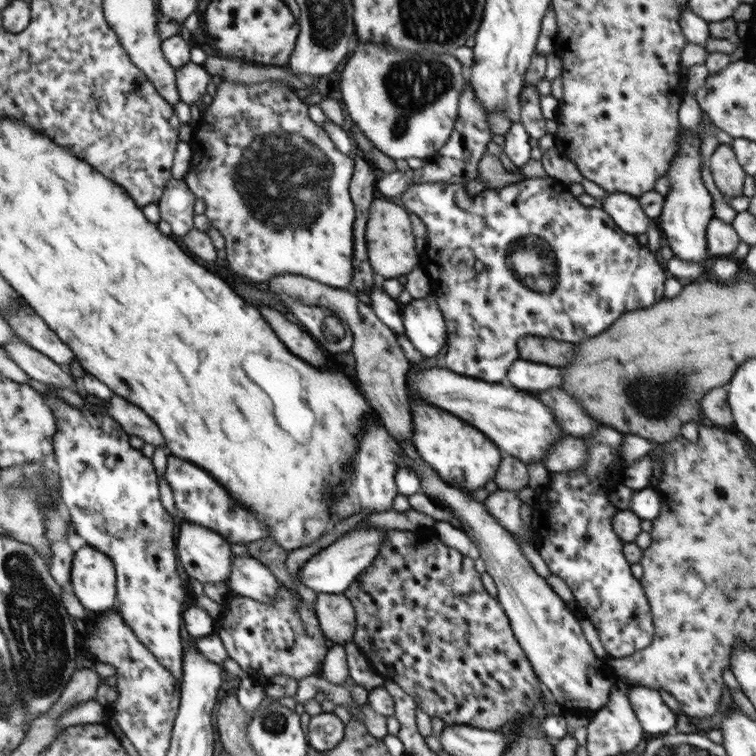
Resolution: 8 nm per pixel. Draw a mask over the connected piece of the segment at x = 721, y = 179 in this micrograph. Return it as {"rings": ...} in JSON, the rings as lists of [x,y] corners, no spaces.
{"rings":[[[719,144],[710,157],[710,170],[718,190],[724,197],[742,197],[746,173],[737,161],[730,144]]]}

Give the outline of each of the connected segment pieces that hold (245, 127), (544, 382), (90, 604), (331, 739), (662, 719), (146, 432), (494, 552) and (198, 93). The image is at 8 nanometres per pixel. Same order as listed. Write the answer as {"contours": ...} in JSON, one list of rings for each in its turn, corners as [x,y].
{"contours":[[[[230,77],[223,78],[217,87],[213,101],[206,112],[202,113],[199,123],[193,127],[193,137],[189,144],[191,146],[191,164],[184,176],[186,184],[190,185],[190,192],[194,196],[202,198],[206,204],[205,215],[208,217],[212,227],[216,228],[225,240],[225,249],[222,256],[228,256],[232,270],[236,270],[242,276],[248,276],[254,282],[269,280],[271,276],[278,274],[296,274],[317,280],[322,284],[337,289],[352,288],[352,255],[354,255],[354,204],[349,194],[349,184],[353,175],[353,158],[344,155],[334,147],[334,143],[322,125],[312,121],[308,117],[308,105],[296,95],[296,91],[286,87],[282,80],[265,80],[264,82],[233,82]]],[[[522,358],[515,360],[507,372],[507,383],[522,391],[543,391],[560,386],[562,374],[558,368]]],[[[92,545],[75,552],[71,568],[72,594],[94,615],[114,606],[117,599],[117,572],[113,560]]],[[[321,713],[310,718],[307,725],[307,742],[316,751],[328,751],[336,748],[344,738],[342,720],[333,713]]],[[[642,685],[630,686],[628,702],[646,734],[676,732],[677,716],[662,701],[658,691]]],[[[114,394],[109,403],[108,414],[117,420],[127,433],[142,438],[145,443],[153,444],[156,448],[164,448],[165,440],[161,430],[141,408]]],[[[407,455],[403,456],[403,460],[397,465],[399,466],[398,470],[407,467],[415,471],[418,474],[424,494],[441,507],[449,508],[453,512],[453,516],[462,522],[464,526],[462,532],[466,533],[467,537],[477,546],[480,556],[486,564],[487,572],[492,576],[497,586],[497,601],[507,614],[515,637],[533,666],[538,680],[554,695],[556,703],[565,711],[583,709],[596,712],[604,708],[610,702],[613,686],[617,683],[618,677],[613,674],[606,660],[602,660],[593,651],[584,636],[581,624],[578,623],[578,619],[574,617],[574,613],[567,607],[567,604],[549,585],[547,579],[542,578],[532,568],[514,535],[500,526],[500,523],[485,509],[483,502],[474,501],[470,498],[472,491],[450,486],[440,479],[438,473],[430,468],[430,465],[415,462]]],[[[192,61],[176,69],[178,90],[182,102],[191,105],[198,102],[208,88],[212,75],[202,66]]]]}

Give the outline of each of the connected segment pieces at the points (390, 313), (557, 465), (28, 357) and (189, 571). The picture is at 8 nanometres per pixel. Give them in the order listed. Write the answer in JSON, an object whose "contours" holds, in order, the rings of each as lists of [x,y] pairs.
{"contours":[[[[380,282],[374,285],[369,297],[371,298],[370,306],[375,312],[375,315],[386,324],[394,334],[406,334],[398,300],[393,299],[388,293],[385,293],[384,287]]],[[[566,435],[547,452],[543,458],[543,469],[558,474],[580,470],[588,457],[589,452],[583,437]]],[[[10,340],[2,345],[9,356],[30,378],[43,382],[46,385],[54,385],[58,388],[69,388],[77,392],[76,383],[69,370],[56,364],[51,358],[32,348],[21,340]]],[[[183,521],[178,529],[178,556],[181,557],[183,570],[190,578],[199,580],[203,585],[226,583],[231,573],[231,560],[234,556],[230,543],[217,532],[209,528]]]]}

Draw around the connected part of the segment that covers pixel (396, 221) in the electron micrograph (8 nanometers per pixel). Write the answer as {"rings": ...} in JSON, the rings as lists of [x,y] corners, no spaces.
{"rings":[[[380,195],[372,200],[365,228],[368,260],[374,273],[378,274],[379,280],[396,279],[398,276],[408,275],[414,268],[423,264],[414,247],[415,240],[408,211],[386,200],[388,199]]]}

